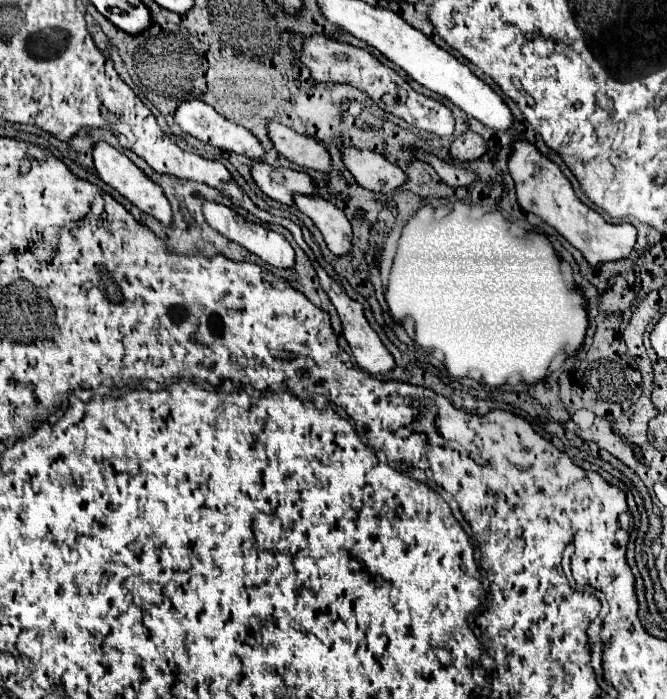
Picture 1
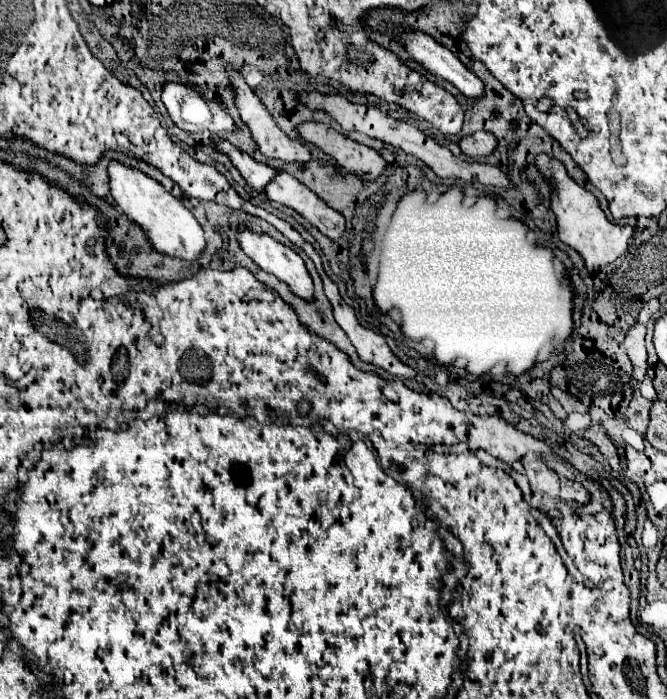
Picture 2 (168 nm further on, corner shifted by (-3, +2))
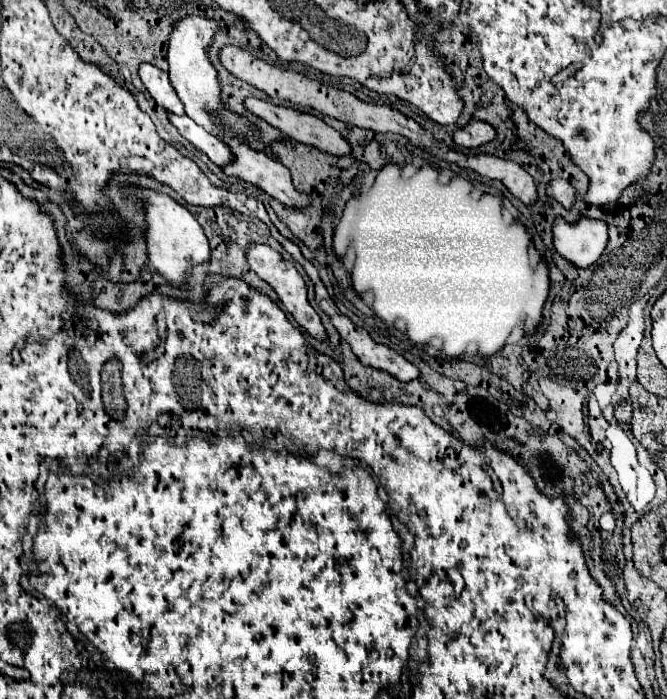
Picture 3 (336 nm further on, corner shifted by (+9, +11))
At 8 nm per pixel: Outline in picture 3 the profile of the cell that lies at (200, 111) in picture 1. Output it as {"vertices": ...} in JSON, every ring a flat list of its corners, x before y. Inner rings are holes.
{"vertices":[[142,63,140,65,140,79,146,85,148,93,152,95,152,99,160,107,164,107,168,113,174,113,174,115,186,115,184,113,184,103,180,101,180,97,172,89,168,73,160,71,158,67,154,67,150,63]]}

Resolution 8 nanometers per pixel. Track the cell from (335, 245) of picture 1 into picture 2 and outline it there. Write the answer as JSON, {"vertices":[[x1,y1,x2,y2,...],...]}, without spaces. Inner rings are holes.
{"vertices":[[278,172,276,178,268,182,264,192,272,202,278,202,296,210,302,218,306,218,330,240,338,240,342,236,344,216,332,210,330,206,324,206,324,202,320,202,320,198,316,198,316,194,308,190,308,186,304,186,288,172]]}

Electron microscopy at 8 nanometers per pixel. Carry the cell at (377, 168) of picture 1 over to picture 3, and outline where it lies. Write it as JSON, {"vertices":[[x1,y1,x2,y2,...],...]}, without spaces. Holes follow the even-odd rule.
{"vertices":[[248,97,244,101,244,105,252,115,264,119,272,127,280,129,284,135,288,135,304,145,312,145,312,147,316,147,324,153,336,155,336,157,352,155,350,143,336,129,332,129,322,119,318,119,310,113,302,113,292,107,272,105,272,103,260,101,256,97]]}

